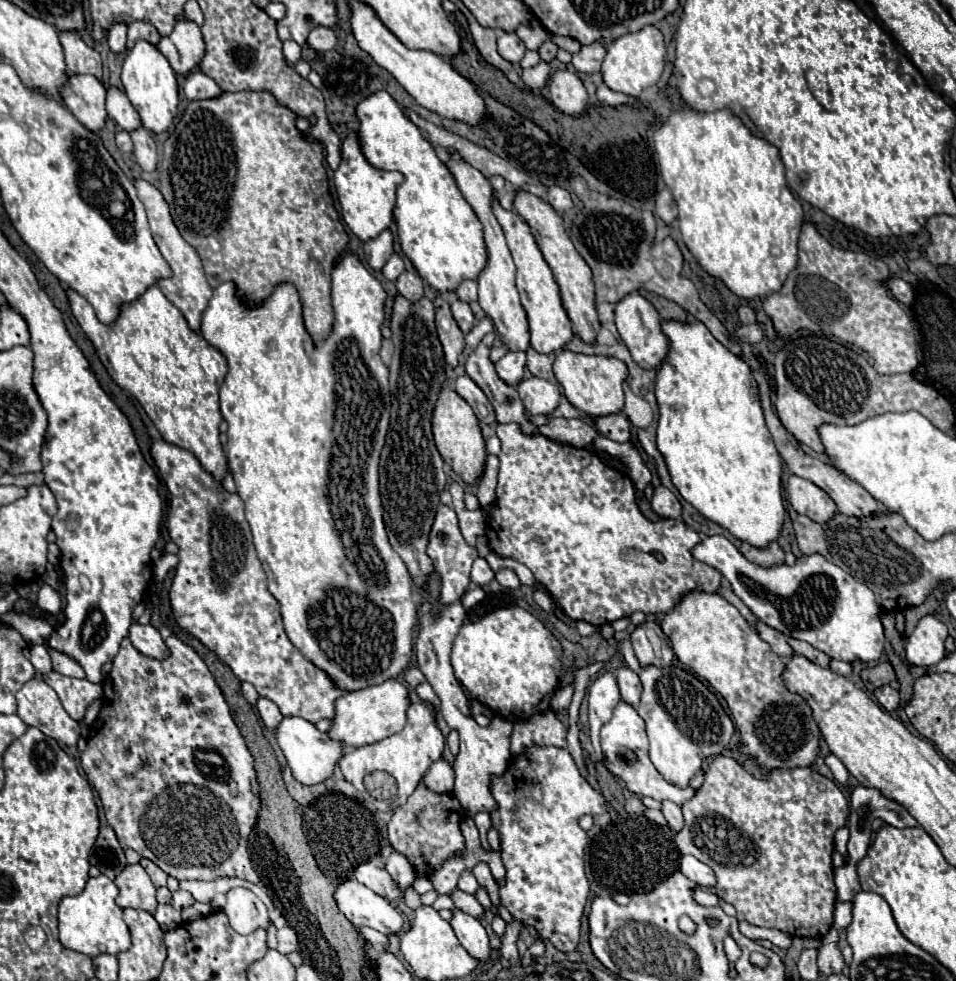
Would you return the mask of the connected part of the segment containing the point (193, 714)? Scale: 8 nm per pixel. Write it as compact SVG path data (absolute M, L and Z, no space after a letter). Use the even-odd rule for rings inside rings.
M175 635L167 637L165 643L171 657L157 661L141 655L129 639L121 641L119 655L113 659L113 667L103 681L103 707L97 721L89 727L81 767L99 793L105 819L123 847L151 859L179 881L239 877L259 883L247 853L247 837L261 807L253 757L203 659Z

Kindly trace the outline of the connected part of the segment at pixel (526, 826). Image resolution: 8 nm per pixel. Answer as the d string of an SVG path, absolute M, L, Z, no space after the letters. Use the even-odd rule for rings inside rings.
M531 745L531 747L525 747L523 753L515 755L509 763L509 767L505 769L503 775L493 775L491 777L491 795L493 799L497 801L497 809L493 809L489 815L491 815L491 827L499 831L499 837L501 837L501 859L503 859L503 865L505 865L505 881L503 883L497 883L499 885L499 899L501 899L501 905L517 919L521 921L525 927L533 927L539 937L551 941L555 945L555 949L563 951L563 953L571 953L577 949L579 945L579 931L581 931L581 917L583 917L583 909L587 905L587 899L589 899L589 881L585 877L585 867L583 867L583 851L585 851L585 845L587 845L587 833L579 827L579 817L585 815L585 813L605 813L605 797L595 791L579 773L577 765L573 763L571 755L567 749L561 749L561 747L541 747L541 745Z

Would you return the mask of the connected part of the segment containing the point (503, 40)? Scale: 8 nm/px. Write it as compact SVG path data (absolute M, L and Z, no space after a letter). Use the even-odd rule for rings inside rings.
M503 31L499 33L497 39L497 47L499 47L499 55L511 63L519 63L523 59L525 53L525 45L521 43L521 39L513 33L513 31Z

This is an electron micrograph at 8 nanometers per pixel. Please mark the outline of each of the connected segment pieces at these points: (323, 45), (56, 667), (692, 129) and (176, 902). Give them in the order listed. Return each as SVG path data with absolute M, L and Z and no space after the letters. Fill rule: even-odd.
M315 27L309 33L307 43L309 43L311 49L323 53L323 51L331 51L337 45L337 39L335 39L335 35L333 35L333 31L329 27Z
M49 647L49 655L51 655L51 661L53 661L53 671L67 675L67 677L79 677L79 679L85 677L81 665L75 663L75 659L71 659L69 655L63 655L61 651L55 651L51 647Z
M689 105L671 111L661 127L655 129L653 141L663 181L679 205L683 241L699 265L745 299L779 291L789 271L797 265L797 237L803 223L803 209L787 187L779 149L767 139L753 135L731 109L705 113Z
M177 889L177 891L173 893L173 901L171 901L171 905L173 905L177 911L181 911L183 907L189 907L189 905L193 905L193 903L195 903L195 899L193 899L193 895L191 895L189 891Z

